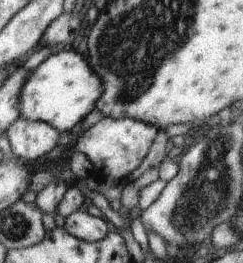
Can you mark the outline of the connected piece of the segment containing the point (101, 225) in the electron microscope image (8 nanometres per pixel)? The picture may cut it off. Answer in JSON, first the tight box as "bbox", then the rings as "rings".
{"bbox":[63,208,108,242],"rings":[[[86,208],[69,215],[63,225],[64,231],[80,241],[97,242],[108,233],[106,221],[98,215],[91,215]]]}

